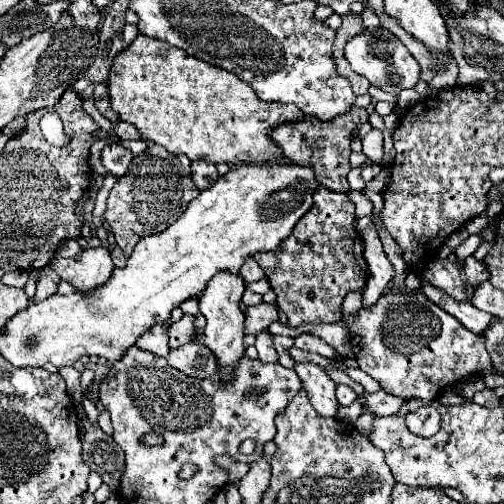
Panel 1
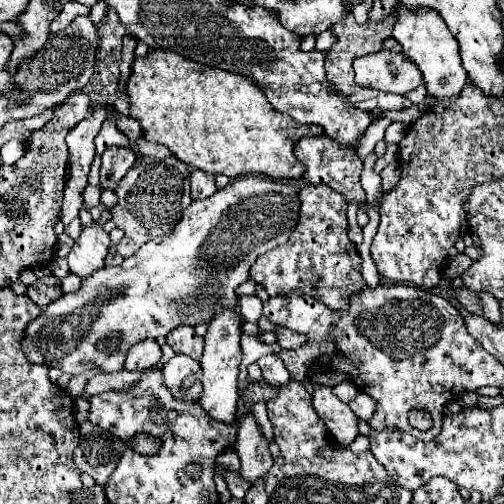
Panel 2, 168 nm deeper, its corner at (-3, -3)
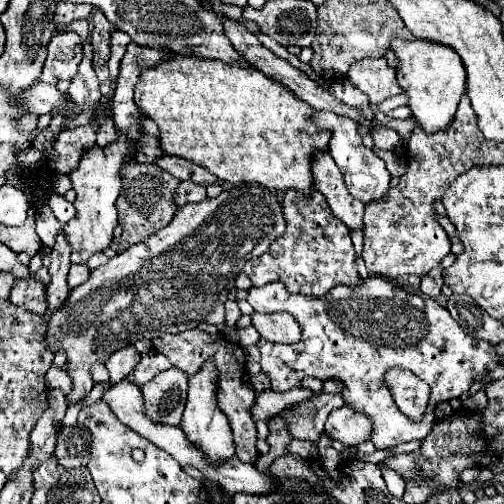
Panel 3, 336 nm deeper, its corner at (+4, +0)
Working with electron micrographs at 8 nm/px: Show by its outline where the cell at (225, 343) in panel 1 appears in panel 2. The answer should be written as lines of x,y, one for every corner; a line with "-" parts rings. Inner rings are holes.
223,310
221,314
215,316
215,322
209,322
209,330
205,336
205,352
201,358
201,368
203,368
203,392
199,398
201,408
211,414
217,422
233,424
235,422
235,412
237,412
237,374
239,374
239,362
243,358
239,350
239,334
241,334
241,324
243,320
239,318
237,310

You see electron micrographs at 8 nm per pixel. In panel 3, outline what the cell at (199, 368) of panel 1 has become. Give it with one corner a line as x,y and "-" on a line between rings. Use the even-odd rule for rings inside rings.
170,367
142,385
146,413
152,421
178,425
182,419
188,391
188,373

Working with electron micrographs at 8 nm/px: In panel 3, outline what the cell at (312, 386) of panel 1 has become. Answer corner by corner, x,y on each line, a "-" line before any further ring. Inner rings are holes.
340,407
334,409
326,419
326,433
330,439
342,441
344,445
356,447
358,443
370,439
372,423
368,417
356,413
352,407

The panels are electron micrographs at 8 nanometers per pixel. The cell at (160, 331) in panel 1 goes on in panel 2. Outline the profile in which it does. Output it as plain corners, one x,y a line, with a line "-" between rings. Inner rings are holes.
143,340
135,344
125,360
125,370
147,370
153,368
161,358
161,348
155,340

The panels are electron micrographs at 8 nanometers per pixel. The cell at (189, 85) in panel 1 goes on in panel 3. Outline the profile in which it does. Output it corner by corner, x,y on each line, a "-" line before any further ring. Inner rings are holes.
168,57
152,69
144,69
136,83
134,103
140,105
142,113
150,117
158,129
160,149
168,155
184,157
192,163
200,163
216,175
218,179
240,185
240,183
260,183
272,189
298,189
310,193
312,173
310,161
314,151
328,147
330,131
318,129
310,123
314,113
308,103
292,95
280,83
274,83
256,69
242,69
238,65
228,65
222,61
206,61
200,57

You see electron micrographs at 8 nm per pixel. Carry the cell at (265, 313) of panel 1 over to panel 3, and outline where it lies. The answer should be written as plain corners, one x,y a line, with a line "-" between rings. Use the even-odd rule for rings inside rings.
368,277
358,287
338,285
324,299
294,295
284,287
284,283
268,283
264,287
252,287
250,295
248,295
248,303
256,311
262,311
262,313
290,313
300,323
300,329
302,329
302,339
296,345
262,343
262,339
260,339
260,343
258,343
258,349
262,353
260,365
270,375
272,389
278,393
290,391
294,387
300,387
304,377
318,377
322,381
326,381
326,379
342,381
344,383
344,389
342,389
344,401
354,411
368,415
368,419
372,419
370,441
376,445
376,449
394,447
404,441
422,441
432,431
432,425
436,421
436,417
434,417
436,403
460,397
462,393
466,393
472,387
476,375
486,375
486,373
494,371
500,363
500,359
496,359
496,347
492,347
492,343
484,343
484,341
470,337
452,319
452,315
448,315
448,309
444,305
440,305
436,299
404,291
402,287
394,287
394,283
384,277
-
392,367
406,367
432,387
428,411
420,423
410,421
408,417
404,417
398,411
398,407
390,395
390,389
384,383
384,375

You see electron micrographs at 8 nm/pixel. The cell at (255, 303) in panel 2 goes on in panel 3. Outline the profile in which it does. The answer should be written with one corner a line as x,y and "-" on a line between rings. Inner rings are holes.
230,299
226,301
226,323
228,325
236,325
236,321
240,319
240,307
238,307
238,301
236,299

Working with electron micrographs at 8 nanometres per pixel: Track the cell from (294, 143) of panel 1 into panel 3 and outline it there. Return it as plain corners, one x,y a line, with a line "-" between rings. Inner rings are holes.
316,151
312,159
312,177
314,177
314,189
320,191
332,213
344,221
350,229
362,229
362,215
364,215
364,203
354,199
348,193
348,187
344,183
342,171
336,167
332,155
328,151

